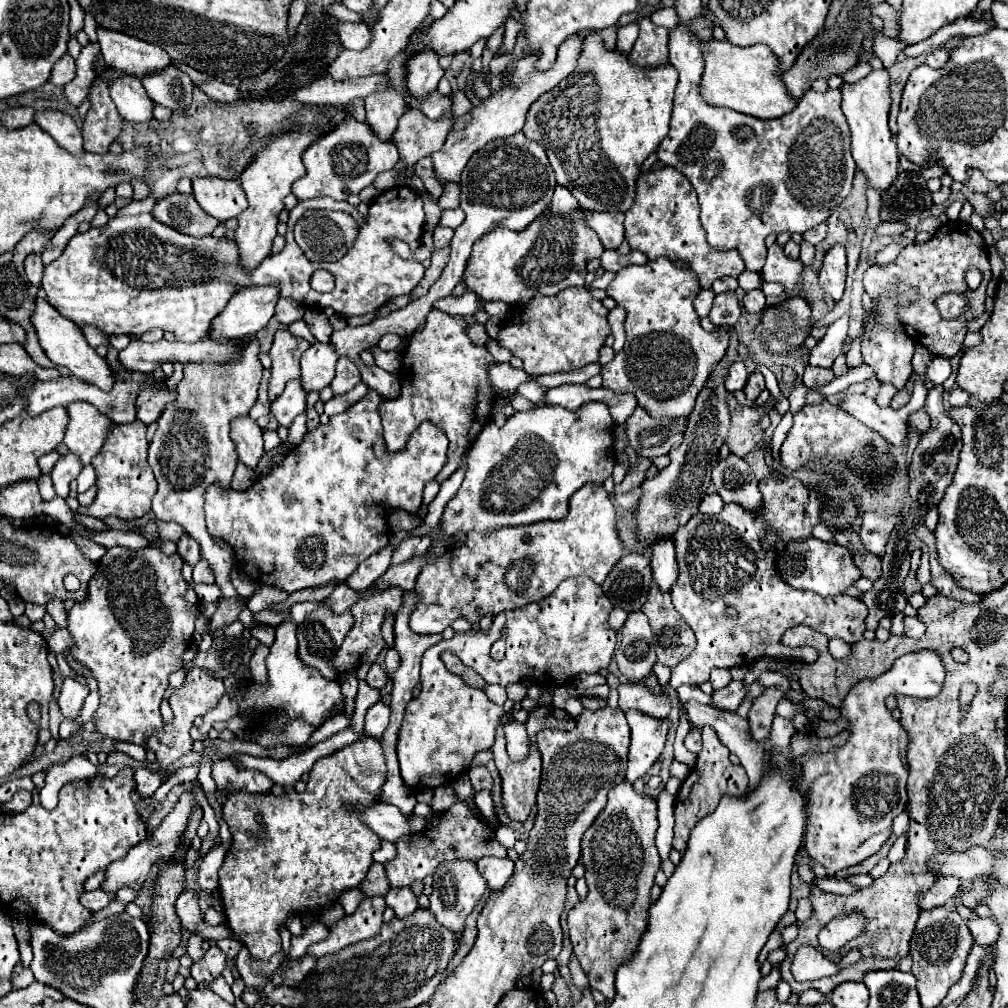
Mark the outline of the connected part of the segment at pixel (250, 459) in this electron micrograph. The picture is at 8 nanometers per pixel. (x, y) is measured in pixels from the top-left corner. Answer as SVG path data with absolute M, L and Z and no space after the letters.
M238 416L232 420L232 440L236 444L238 460L250 468L256 468L260 456L264 454L262 428L250 416Z

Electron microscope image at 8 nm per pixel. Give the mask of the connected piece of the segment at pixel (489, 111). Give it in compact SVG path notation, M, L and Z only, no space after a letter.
M576 34L576 36L570 36L568 40L564 40L558 48L558 56L556 56L556 62L550 70L542 72L536 68L536 60L538 60L538 54L528 54L524 56L520 62L517 63L513 70L513 75L508 82L506 82L506 75L502 80L500 90L495 91L495 95L491 95L489 98L484 98L478 106L472 106L470 110L470 116L472 120L466 124L464 130L450 130L448 132L448 138L444 142L444 146L432 154L432 162L434 162L434 176L436 180L444 186L448 182L460 182L460 174L466 166L466 162L470 160L470 156L480 150L488 140L494 140L494 138L506 138L506 136L512 136L516 132L522 130L524 126L524 120L526 120L526 112L530 108L530 104L540 98L544 92L552 90L554 86L558 86L564 78L568 78L574 70L576 70L576 60L580 58L580 52L582 52L582 44L584 44L584 34Z

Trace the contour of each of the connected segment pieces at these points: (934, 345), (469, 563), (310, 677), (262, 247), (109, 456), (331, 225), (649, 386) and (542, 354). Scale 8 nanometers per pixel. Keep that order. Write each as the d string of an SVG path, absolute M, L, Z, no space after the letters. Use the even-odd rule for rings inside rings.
M944 224L928 242L924 244L908 244L894 262L878 268L878 266L870 266L864 274L864 288L870 294L870 298L874 300L874 304L880 302L880 298L888 298L888 292L892 286L904 282L912 288L918 290L918 298L912 300L912 304L906 306L898 306L898 320L904 326L904 330L908 332L908 336L916 342L922 344L924 348L928 348L934 356L942 356L942 358L952 358L966 336L966 322L968 318L974 318L974 314L982 314L984 312L984 300L986 300L986 286L992 280L992 272L990 272L990 264L988 264L988 252L986 252L986 244L982 240L982 236L970 226L970 224ZM968 266L976 266L982 276L984 282L980 284L980 288L970 290L964 282L964 272ZM942 294L964 294L968 300L968 310L964 316L954 318L954 320L944 320L938 312L936 300Z
M586 484L574 494L568 516L562 520L500 528L496 532L470 532L462 546L448 546L444 556L436 556L436 560L426 564L416 578L414 592L418 594L418 602L410 616L410 628L418 634L440 634L458 618L466 618L470 624L476 624L480 616L496 616L550 596L554 588L570 576L584 574L596 584L602 584L622 556L624 548L616 532L616 512L608 492L600 484Z
M302 602L294 604L290 608L290 620L282 622L276 626L276 640L270 646L270 654L266 658L266 668L268 668L268 682L266 684L250 684L246 688L240 688L236 694L238 700L238 716L244 716L246 710L252 710L250 714L250 724L242 728L236 738L240 742L254 742L258 734L262 732L276 732L284 730L284 726L290 720L302 718L314 728L320 728L330 716L336 716L336 706L342 702L342 692L340 684L336 680L326 680L316 668L308 668L298 660L296 656L296 628L298 624L306 618L308 612L312 612L318 606L318 602Z
M300 126L296 130L278 134L272 144L268 144L262 152L256 154L252 164L240 174L242 188L248 198L248 208L238 216L238 228L234 232L234 242L240 252L240 266L242 268L258 268L260 262L270 254L272 240L276 238L278 214L284 208L284 196L290 194L290 186L294 180L304 176L302 152L308 144L320 138L328 128L314 128L314 126Z
M134 420L132 424L114 424L104 448L92 460L98 476L96 500L88 508L80 508L80 514L90 514L94 518L118 516L122 520L144 516L150 510L152 496L156 494L156 478L146 462L146 452L146 424L142 424L140 420Z
M308 210L294 226L296 244L306 258L336 262L356 238L356 222L350 214L332 210Z
M668 258L652 260L646 266L630 264L616 274L606 294L628 312L624 322L626 344L610 364L602 366L604 388L632 392L654 418L690 416L700 388L726 354L734 330L732 326L720 326L716 332L706 332L700 326L700 316L692 306L698 290L696 274L676 268Z
M568 288L554 296L534 296L528 304L514 304L502 322L498 342L516 358L522 358L524 372L538 376L574 372L596 362L608 336L608 308L594 300L586 288Z

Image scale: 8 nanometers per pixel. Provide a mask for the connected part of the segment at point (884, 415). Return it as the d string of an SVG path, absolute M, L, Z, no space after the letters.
M846 394L838 406L850 412L850 416L860 420L868 428L880 432L880 436L884 436L890 444L896 444L896 446L906 444L906 438L908 438L906 420L910 416L908 408L900 408L900 410L892 410L890 406L880 408L866 394Z

